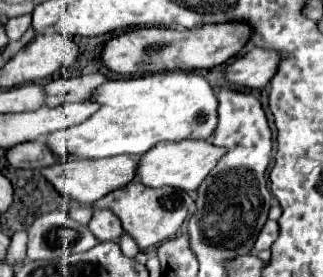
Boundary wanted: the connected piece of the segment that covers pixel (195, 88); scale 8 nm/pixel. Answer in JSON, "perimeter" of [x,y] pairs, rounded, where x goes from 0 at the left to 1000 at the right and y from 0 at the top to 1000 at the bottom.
{"perimeter":[[[492,260],[492,267],[449,267],[424,282],[375,282],[337,289],[313,303],[269,368],[300,368],[307,390],[288,404],[263,440],[238,455],[214,455],[201,469],[164,477],[139,520],[164,556],[195,578],[269,578],[269,570],[331,570],[331,563],[443,563],[467,542],[486,513],[505,505],[573,505],[573,498],[628,498],[647,505],[672,455],[672,354],[647,296],[591,260]]]}

